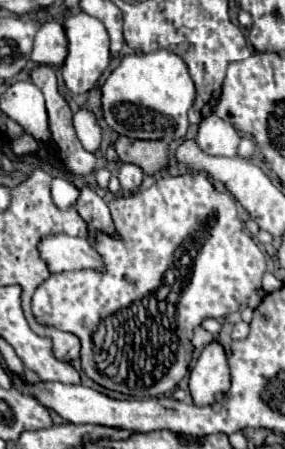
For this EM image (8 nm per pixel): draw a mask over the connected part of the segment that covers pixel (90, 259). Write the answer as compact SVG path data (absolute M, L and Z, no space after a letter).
M67 234L49 236L41 240L39 252L53 274L65 270L87 270L87 268L103 272L101 256L95 252L93 244L87 242L85 238L73 238Z

